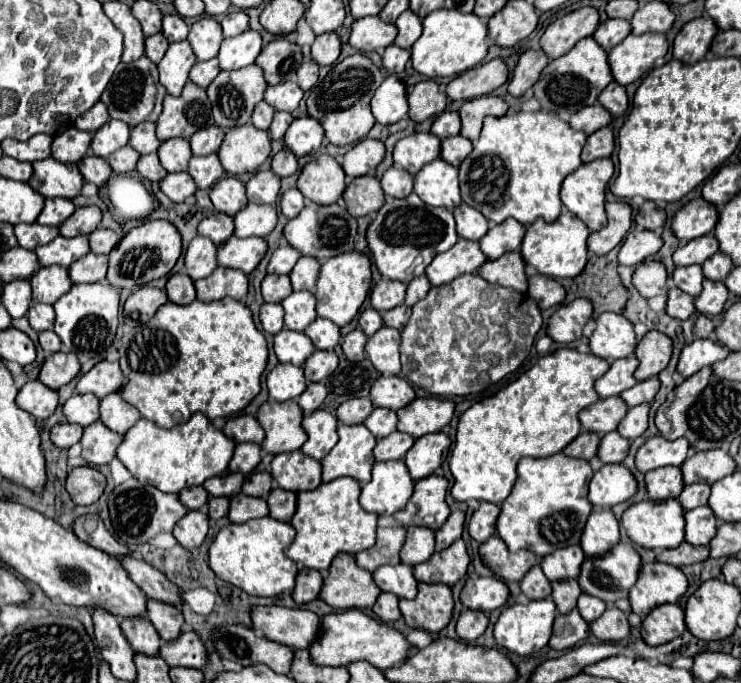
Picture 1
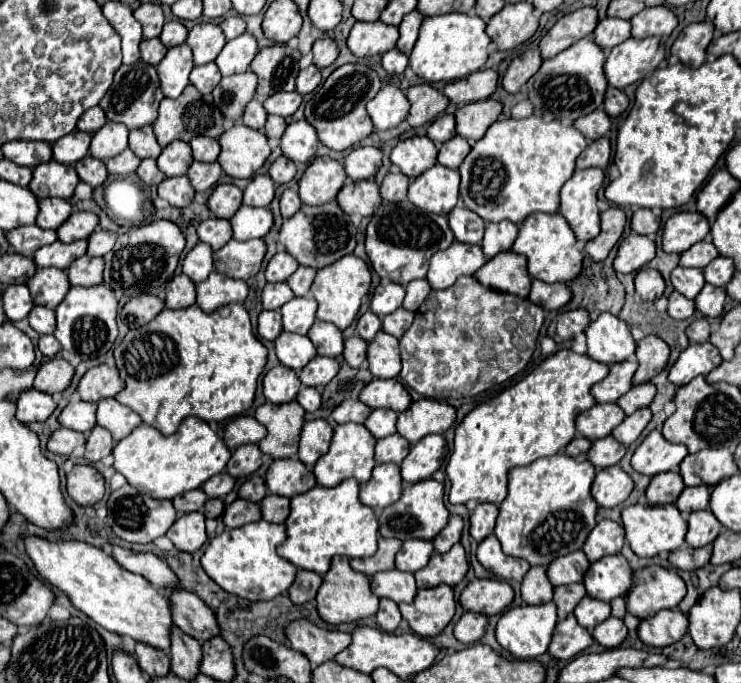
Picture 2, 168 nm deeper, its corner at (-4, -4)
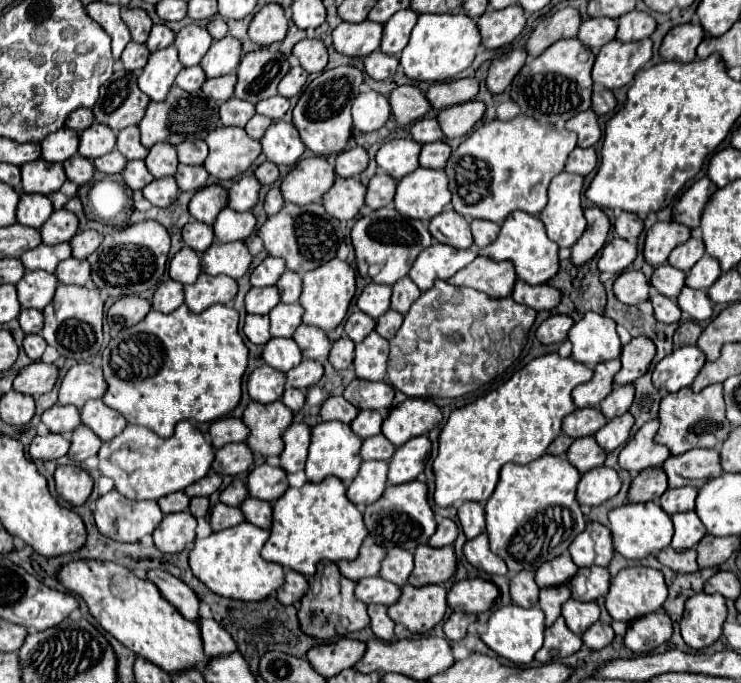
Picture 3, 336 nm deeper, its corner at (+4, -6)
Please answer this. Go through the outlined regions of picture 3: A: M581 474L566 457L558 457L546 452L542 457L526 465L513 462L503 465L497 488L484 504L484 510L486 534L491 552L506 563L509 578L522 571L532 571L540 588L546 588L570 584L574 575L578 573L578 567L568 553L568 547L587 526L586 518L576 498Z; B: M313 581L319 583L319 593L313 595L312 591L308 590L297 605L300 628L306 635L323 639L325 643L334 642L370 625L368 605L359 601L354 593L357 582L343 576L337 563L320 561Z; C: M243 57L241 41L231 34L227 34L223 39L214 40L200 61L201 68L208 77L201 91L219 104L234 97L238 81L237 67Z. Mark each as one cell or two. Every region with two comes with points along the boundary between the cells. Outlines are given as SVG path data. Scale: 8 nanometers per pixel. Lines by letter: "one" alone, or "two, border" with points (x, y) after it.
A: two, border (567, 552), (545, 560), (536, 569), (536, 572)
B: one
C: two, border (235, 73), (232, 72), (208, 78)

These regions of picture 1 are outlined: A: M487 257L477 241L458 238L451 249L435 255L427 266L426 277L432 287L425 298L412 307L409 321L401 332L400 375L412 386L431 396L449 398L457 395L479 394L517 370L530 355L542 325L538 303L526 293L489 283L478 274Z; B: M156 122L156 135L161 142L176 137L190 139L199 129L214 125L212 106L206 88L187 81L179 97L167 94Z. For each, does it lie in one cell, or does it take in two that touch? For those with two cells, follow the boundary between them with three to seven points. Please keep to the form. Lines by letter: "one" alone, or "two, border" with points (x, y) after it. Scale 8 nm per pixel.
A: two, border (477, 272), (461, 274), (446, 283), (432, 286)
B: one

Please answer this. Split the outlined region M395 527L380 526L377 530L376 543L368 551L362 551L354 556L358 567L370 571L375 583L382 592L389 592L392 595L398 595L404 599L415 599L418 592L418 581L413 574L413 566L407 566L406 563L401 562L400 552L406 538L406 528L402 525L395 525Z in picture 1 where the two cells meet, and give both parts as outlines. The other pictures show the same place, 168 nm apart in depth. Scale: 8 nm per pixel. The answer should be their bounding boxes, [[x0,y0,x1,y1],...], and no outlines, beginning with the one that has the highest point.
[[354,524,406,574],[372,563,418,599]]

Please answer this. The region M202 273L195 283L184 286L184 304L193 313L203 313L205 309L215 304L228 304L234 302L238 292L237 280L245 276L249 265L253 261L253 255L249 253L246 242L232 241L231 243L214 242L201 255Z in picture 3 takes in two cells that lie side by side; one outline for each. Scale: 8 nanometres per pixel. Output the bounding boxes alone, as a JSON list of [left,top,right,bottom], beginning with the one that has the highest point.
[[201,241,253,280],[184,273,238,313]]

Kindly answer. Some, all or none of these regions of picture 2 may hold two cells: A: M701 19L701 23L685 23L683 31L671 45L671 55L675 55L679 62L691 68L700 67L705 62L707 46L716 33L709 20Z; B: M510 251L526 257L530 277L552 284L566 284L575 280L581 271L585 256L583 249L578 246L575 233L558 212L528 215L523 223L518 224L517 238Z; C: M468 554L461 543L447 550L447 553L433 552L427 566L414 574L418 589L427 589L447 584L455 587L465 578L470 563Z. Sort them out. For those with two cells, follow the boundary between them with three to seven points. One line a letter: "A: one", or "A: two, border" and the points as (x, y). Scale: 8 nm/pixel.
A: one
B: one
C: one

